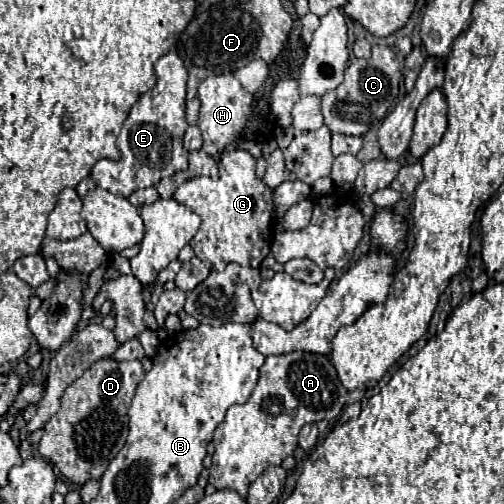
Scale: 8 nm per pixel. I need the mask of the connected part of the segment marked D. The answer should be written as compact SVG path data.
M103 357L95 361L65 389L59 411L45 425L39 443L41 457L55 465L67 481L79 487L89 479L101 479L111 459L115 459L127 441L127 409L143 377L145 369L137 359L115 361L113 357Z

